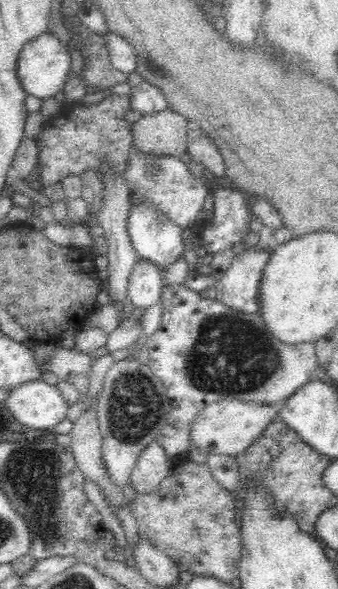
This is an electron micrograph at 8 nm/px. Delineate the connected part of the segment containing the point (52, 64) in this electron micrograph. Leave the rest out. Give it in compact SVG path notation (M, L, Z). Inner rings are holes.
M46 30L27 42L19 55L18 75L26 94L37 96L44 100L58 94L66 84L68 73L71 71L71 50L60 42L56 34Z

